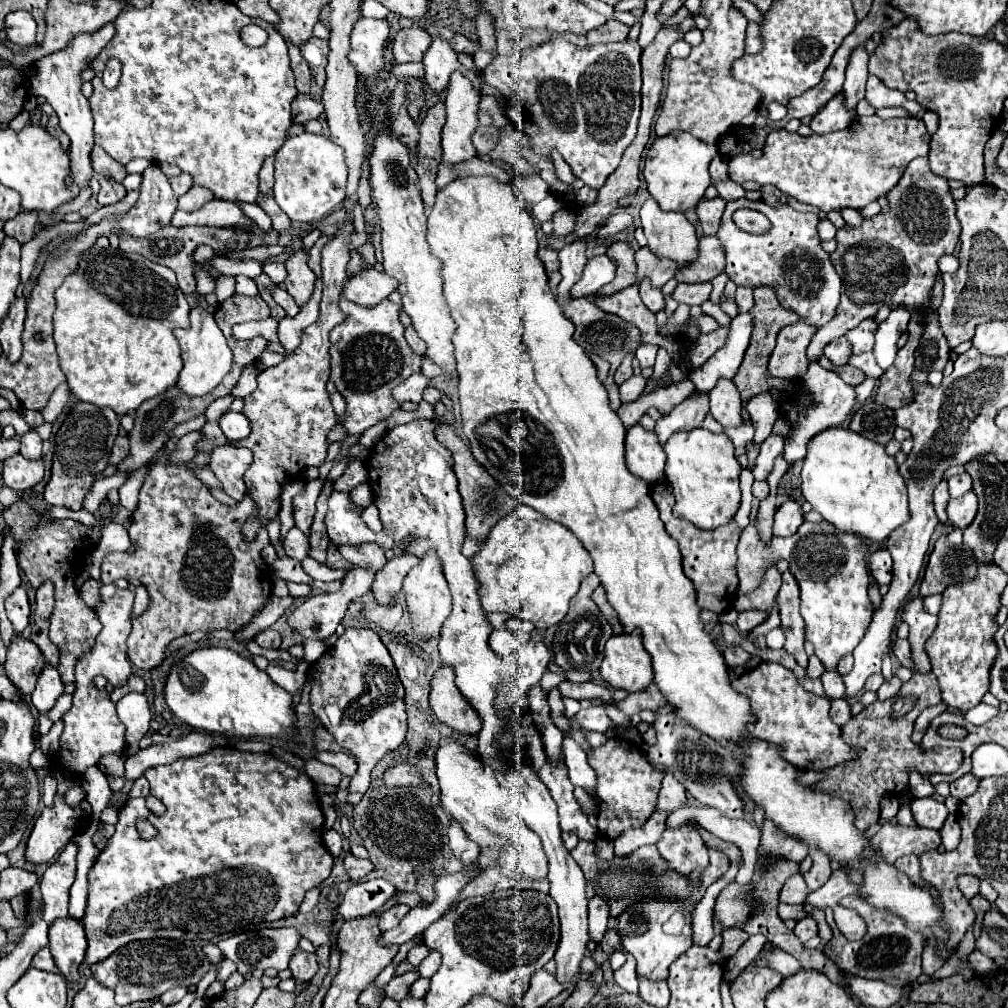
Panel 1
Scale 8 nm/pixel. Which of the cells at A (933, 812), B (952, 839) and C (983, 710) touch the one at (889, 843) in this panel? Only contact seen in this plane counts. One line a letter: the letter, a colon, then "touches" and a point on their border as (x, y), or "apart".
A: touches (928, 827)
B: touches (940, 837)
C: apart

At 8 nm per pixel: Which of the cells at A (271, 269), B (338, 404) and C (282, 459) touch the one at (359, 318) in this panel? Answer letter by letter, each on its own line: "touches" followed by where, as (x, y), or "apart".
A: apart
B: touches (345, 405)
C: touches (329, 334)

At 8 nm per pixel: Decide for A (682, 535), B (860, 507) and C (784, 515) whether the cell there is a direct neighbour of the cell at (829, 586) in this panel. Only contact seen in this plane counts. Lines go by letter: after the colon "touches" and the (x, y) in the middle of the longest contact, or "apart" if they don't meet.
A: touches (736, 563)
B: touches (845, 532)
C: touches (791, 534)

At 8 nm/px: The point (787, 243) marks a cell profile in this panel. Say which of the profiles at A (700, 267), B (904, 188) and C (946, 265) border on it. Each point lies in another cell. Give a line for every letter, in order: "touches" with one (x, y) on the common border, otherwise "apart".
A: touches (724, 250)
B: touches (840, 291)
C: apart

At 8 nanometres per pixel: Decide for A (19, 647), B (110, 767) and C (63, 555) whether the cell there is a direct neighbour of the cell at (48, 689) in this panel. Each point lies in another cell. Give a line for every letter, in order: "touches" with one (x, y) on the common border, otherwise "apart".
A: touches (38, 677)
B: apart
C: touches (59, 676)

